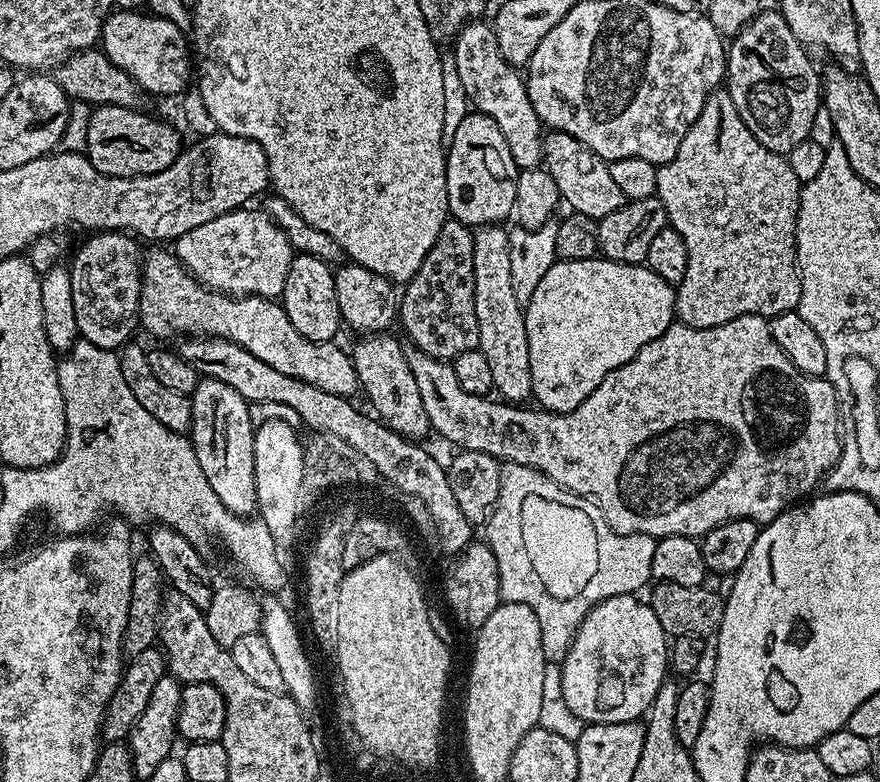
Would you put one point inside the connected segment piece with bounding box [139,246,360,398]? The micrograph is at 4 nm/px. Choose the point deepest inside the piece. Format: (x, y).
(171, 301)

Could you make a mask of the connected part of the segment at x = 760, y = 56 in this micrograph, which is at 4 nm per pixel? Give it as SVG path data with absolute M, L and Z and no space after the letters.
M761 10L727 45L728 93L742 122L766 150L787 154L813 135L816 115L822 112L822 76L808 56L809 49L794 38L794 30L778 10Z

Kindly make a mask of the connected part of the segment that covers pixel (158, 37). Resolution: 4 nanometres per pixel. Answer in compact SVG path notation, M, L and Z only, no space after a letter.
M140 10L113 11L104 21L102 50L108 55L110 62L114 62L114 66L132 77L145 93L157 92L160 96L183 93L189 87L189 37L186 32L184 37L183 30L171 18L165 18L160 24L140 24L144 15Z

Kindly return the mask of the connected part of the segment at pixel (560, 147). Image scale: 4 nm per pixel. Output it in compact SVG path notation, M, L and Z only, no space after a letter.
M549 131L544 136L543 167L554 178L558 185L561 201L573 212L581 212L590 218L600 221L606 214L614 214L625 204L622 190L614 183L614 177L608 169L609 161L594 154L578 138L570 138L565 132Z

